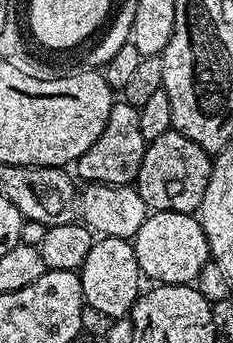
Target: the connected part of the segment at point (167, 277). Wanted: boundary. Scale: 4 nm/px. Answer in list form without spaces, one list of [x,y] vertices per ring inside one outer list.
[[[152,212],[142,226],[138,226],[131,242],[141,273],[156,284],[192,284],[210,259],[199,219],[186,212]]]

